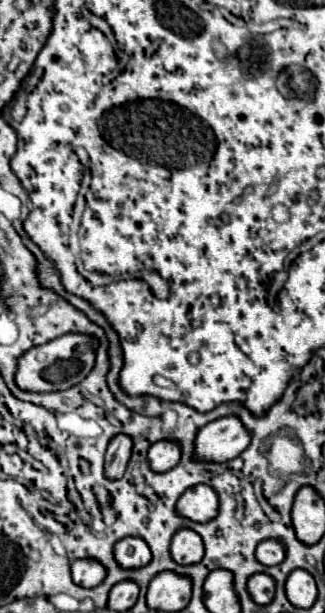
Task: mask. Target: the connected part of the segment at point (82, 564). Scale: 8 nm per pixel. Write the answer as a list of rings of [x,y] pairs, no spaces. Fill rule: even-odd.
[[[74,560],[70,564],[70,572],[72,572],[72,582],[82,588],[94,588],[106,576],[106,570],[96,560]]]

